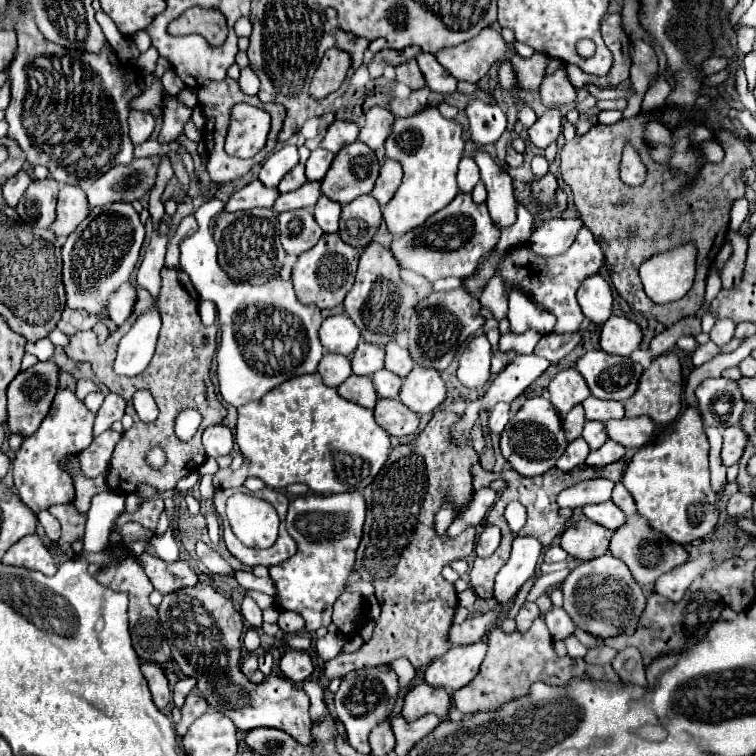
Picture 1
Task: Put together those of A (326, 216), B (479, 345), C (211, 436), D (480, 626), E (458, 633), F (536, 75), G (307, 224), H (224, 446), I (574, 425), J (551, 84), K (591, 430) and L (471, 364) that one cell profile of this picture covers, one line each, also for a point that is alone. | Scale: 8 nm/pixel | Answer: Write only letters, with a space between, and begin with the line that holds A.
A
B L
C H
D E
F
G
I
J
K

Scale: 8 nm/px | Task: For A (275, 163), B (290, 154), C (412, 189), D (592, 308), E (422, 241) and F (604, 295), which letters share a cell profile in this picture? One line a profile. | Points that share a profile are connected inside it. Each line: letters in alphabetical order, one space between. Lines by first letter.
A B
C
D F
E

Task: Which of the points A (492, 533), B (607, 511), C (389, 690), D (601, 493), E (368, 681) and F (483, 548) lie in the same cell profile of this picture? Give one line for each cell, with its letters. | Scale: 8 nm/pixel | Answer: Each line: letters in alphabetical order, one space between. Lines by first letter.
A F
B
C E
D

